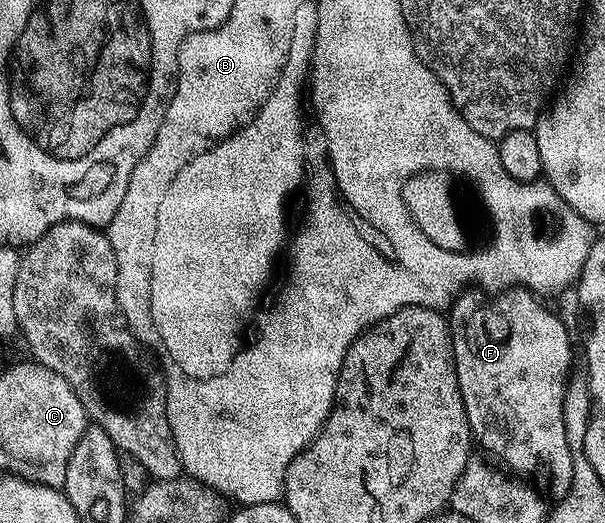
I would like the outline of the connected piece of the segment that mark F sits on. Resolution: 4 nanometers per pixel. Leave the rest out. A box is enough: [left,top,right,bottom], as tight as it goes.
[450,291,573,497]

